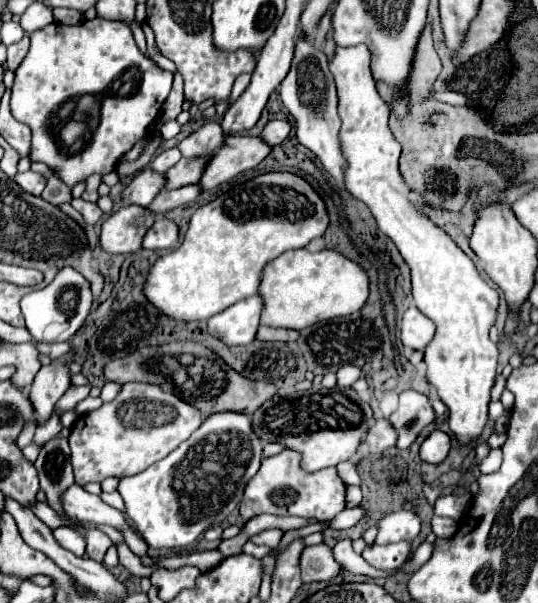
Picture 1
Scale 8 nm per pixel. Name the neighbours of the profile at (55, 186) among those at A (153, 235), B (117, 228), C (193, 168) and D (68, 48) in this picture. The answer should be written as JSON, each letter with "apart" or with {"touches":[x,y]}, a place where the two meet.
{"A":"apart","B":"apart","C":"apart","D":{"touches":[61,179]}}

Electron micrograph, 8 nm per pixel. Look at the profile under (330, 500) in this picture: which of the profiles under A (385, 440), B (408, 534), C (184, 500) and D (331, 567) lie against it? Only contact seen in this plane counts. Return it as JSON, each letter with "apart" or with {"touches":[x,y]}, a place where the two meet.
{"A":"apart","B":"apart","C":{"touches":[248,482]},"D":"apart"}

